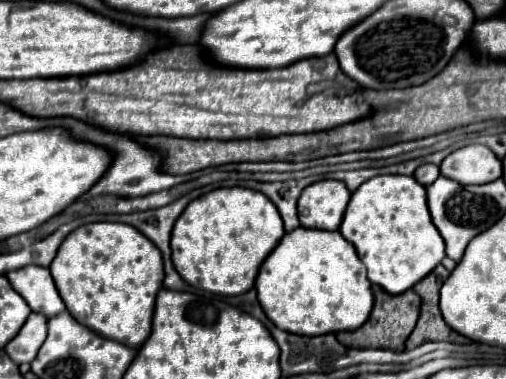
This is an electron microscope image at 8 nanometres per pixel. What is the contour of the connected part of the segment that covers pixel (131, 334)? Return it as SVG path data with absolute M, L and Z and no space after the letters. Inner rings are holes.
M92 222L66 236L50 264L56 288L70 314L102 338L140 348L152 330L152 312L164 280L160 250L130 224Z

